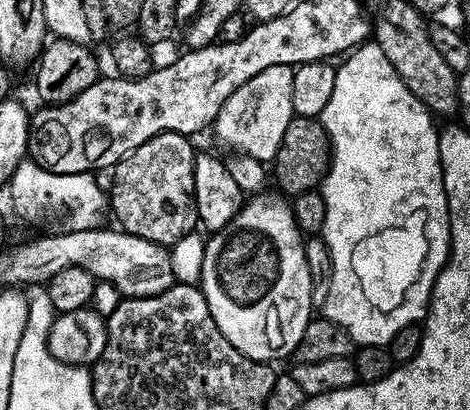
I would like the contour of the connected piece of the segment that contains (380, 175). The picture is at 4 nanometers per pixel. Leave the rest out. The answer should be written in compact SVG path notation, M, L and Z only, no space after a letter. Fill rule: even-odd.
M360 43L343 61L335 72L337 85L333 85L333 97L329 97L329 105L325 105L321 116L333 152L331 166L321 184L327 210L321 238L331 250L333 281L321 311L325 318L345 329L352 344L387 347L397 332L418 324L426 316L435 279L449 258L451 216L447 214L439 131L432 112L395 74L389 57L381 53L376 43ZM389 221L387 231L375 237L377 241L381 239L381 245L373 249L371 233L377 233L381 223Z

